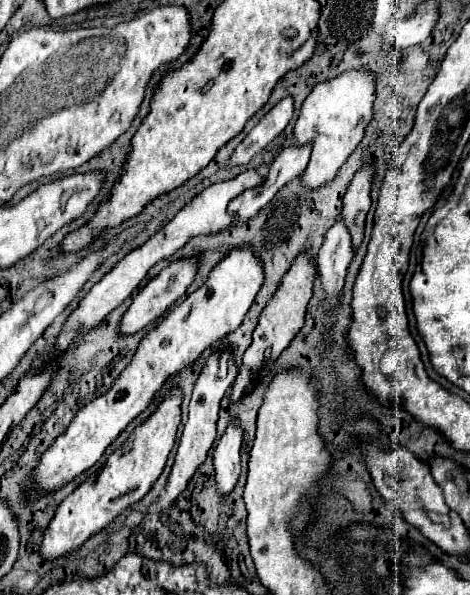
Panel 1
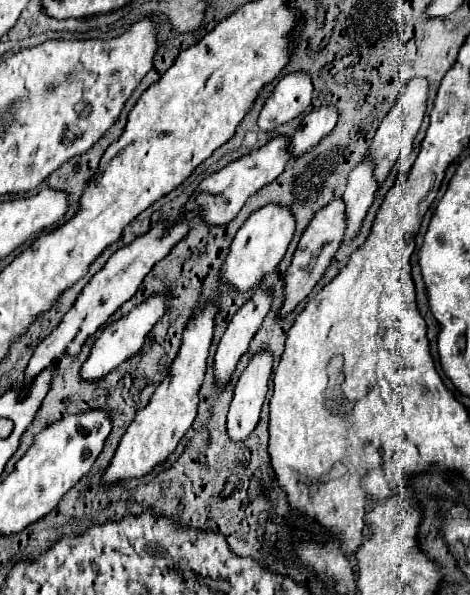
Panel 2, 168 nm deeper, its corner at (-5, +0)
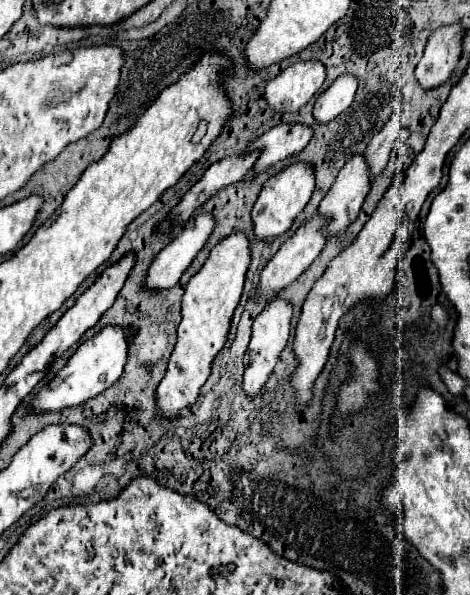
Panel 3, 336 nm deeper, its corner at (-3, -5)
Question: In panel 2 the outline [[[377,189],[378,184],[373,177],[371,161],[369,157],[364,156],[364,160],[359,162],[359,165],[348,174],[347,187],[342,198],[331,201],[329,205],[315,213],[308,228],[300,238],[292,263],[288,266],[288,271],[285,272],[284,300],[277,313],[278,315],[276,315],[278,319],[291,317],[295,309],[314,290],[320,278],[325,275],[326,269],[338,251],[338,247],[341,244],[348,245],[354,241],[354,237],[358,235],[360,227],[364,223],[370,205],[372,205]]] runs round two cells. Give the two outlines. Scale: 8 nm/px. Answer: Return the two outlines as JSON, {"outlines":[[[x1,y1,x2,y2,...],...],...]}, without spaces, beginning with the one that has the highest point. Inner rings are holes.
{"outlines":[[[364,156,364,160,348,174,347,187,342,195,346,216,342,245,352,243,358,235,377,189,378,184,373,177,371,161,369,157]],[[341,199,331,201,329,205,323,207,318,213,315,213,312,221,304,231,298,243,298,248,294,252,292,263,288,266,288,271,284,277,284,300,282,307,278,311,278,319,286,319,291,317,295,309,297,309,303,301,314,290,315,285,320,281,320,278,325,275,326,269,330,266,332,258,336,255,338,247,345,233,345,206]]]}

